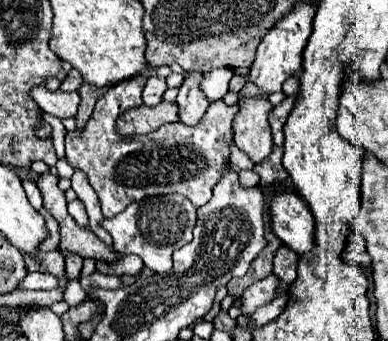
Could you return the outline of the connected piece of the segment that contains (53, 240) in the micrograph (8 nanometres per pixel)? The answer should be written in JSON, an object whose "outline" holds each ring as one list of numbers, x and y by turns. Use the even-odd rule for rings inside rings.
{"outline":[[44,209,44,215,42,216,44,217,45,225,49,232,49,238,40,245,40,249,42,249,43,252,56,250,60,241,58,222,46,209],[46,219,50,219,50,223,52,223,52,225,48,225,48,221,46,221],[52,231,54,231,54,233,52,233]]}

